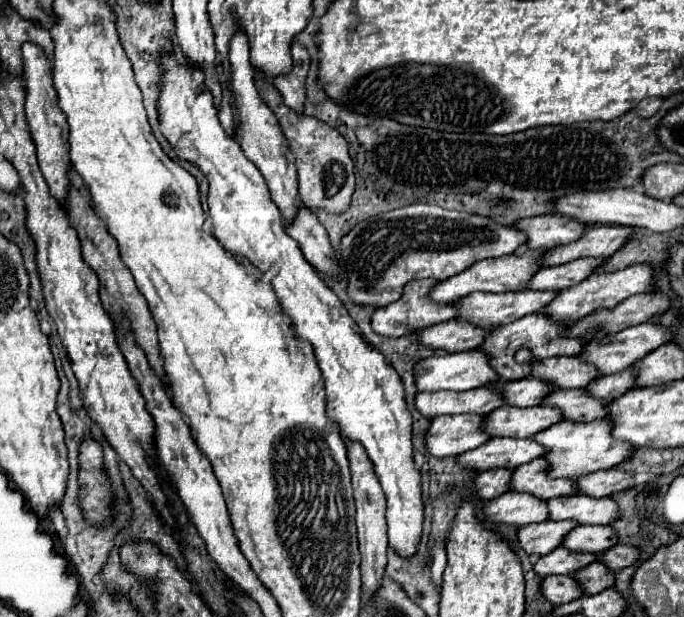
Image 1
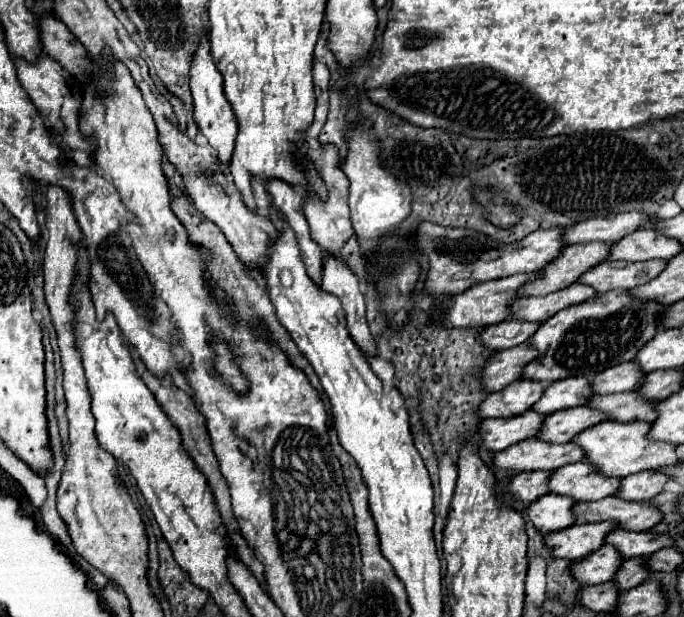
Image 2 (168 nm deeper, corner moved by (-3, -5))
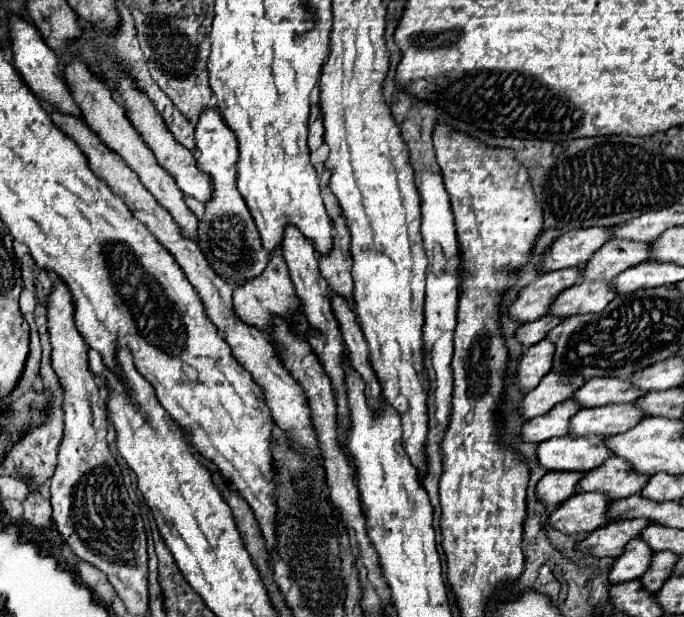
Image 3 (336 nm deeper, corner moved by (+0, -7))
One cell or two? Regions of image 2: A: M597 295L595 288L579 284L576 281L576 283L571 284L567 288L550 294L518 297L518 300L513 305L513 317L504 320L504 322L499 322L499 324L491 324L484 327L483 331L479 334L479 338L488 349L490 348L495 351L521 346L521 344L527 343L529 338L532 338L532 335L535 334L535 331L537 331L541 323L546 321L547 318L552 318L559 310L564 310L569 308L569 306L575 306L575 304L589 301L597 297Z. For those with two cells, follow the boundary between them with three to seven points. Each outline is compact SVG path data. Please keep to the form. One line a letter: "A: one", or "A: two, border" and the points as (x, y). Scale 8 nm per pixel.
A: two, border (512, 317), (526, 320), (540, 323)

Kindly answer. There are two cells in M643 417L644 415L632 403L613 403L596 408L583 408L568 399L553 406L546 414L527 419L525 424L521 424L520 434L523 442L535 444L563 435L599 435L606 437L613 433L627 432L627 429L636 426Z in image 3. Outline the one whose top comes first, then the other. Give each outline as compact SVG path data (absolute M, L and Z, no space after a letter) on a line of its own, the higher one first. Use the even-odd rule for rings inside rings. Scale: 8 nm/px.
M570 399L565 400L546 414L534 416L521 424L521 439L523 442L539 444L553 437L568 435L570 417L579 410L579 404Z
M613 403L596 408L583 408L570 417L570 436L599 435L627 432L644 415L632 403Z

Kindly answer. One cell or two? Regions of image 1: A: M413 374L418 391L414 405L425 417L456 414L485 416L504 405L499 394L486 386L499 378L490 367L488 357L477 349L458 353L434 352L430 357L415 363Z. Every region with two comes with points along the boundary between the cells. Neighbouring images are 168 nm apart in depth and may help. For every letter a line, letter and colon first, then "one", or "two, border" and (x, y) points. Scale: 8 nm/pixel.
A: two, border (485, 386), (476, 386), (460, 391), (444, 389), (418, 392)

